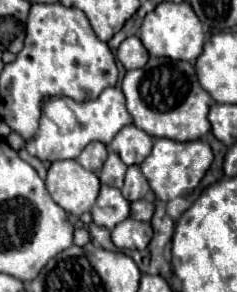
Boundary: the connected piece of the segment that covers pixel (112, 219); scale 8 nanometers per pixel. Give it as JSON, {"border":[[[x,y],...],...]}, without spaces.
{"border":[[[103,184],[101,194],[99,194],[91,214],[93,214],[93,222],[97,226],[113,230],[119,222],[129,218],[129,202],[123,198],[119,188]]]}

